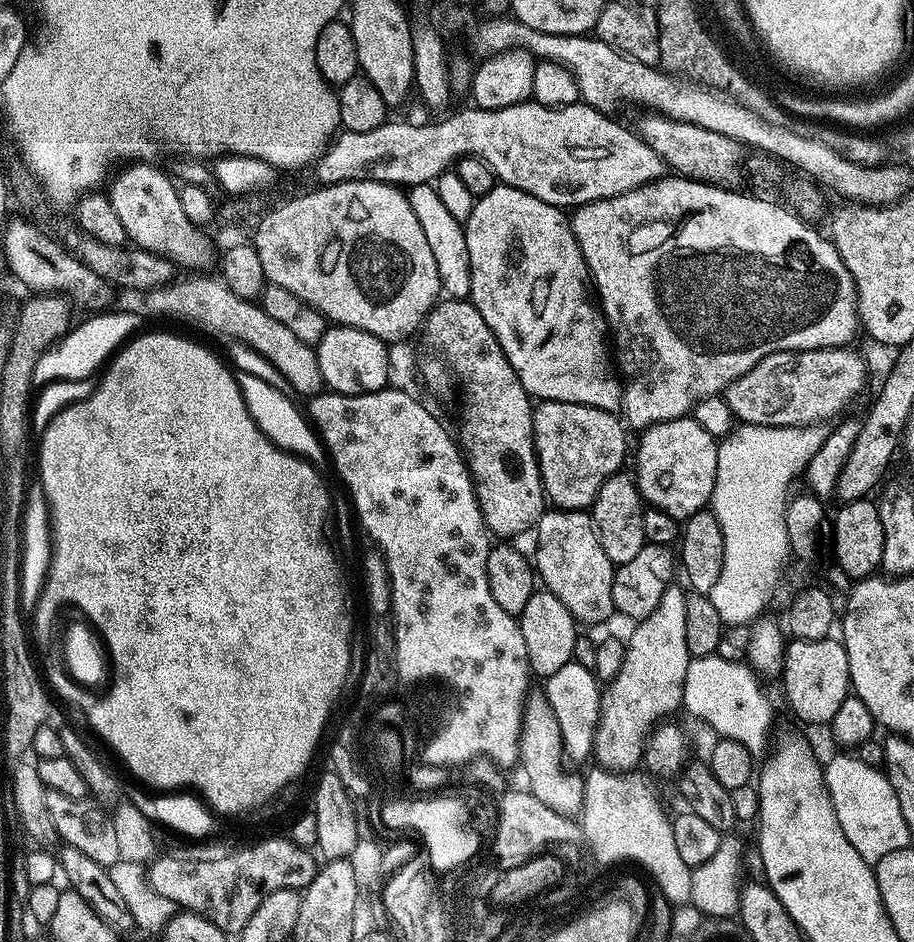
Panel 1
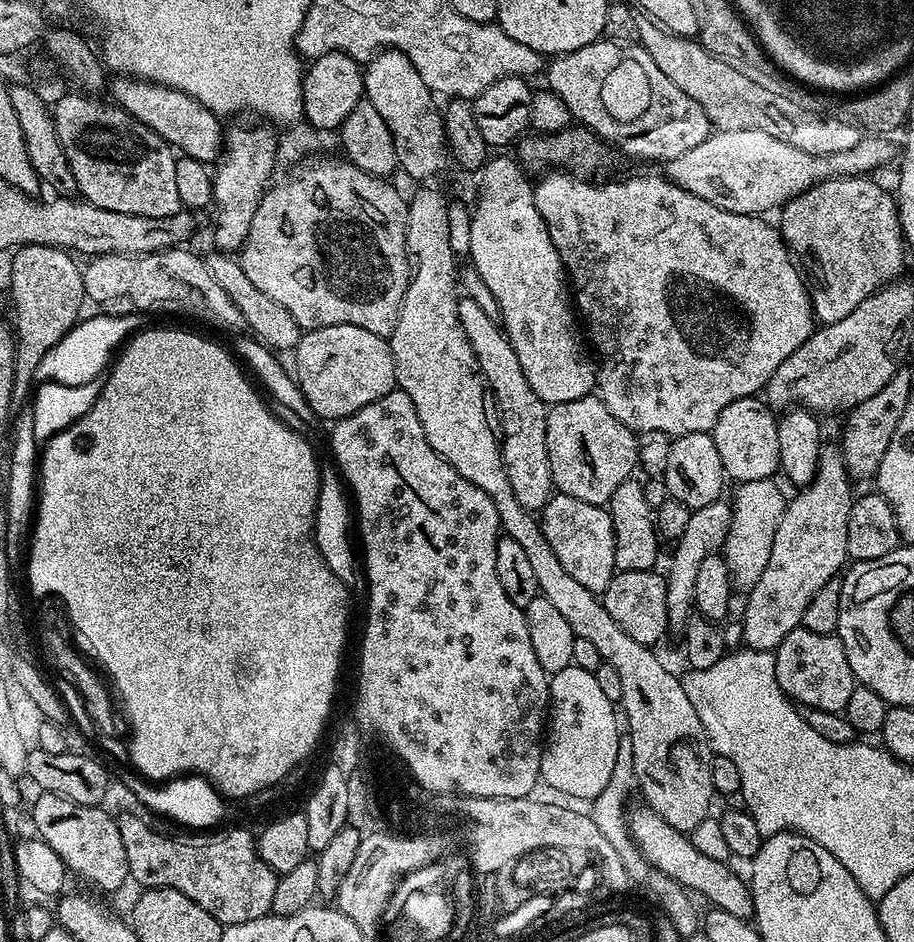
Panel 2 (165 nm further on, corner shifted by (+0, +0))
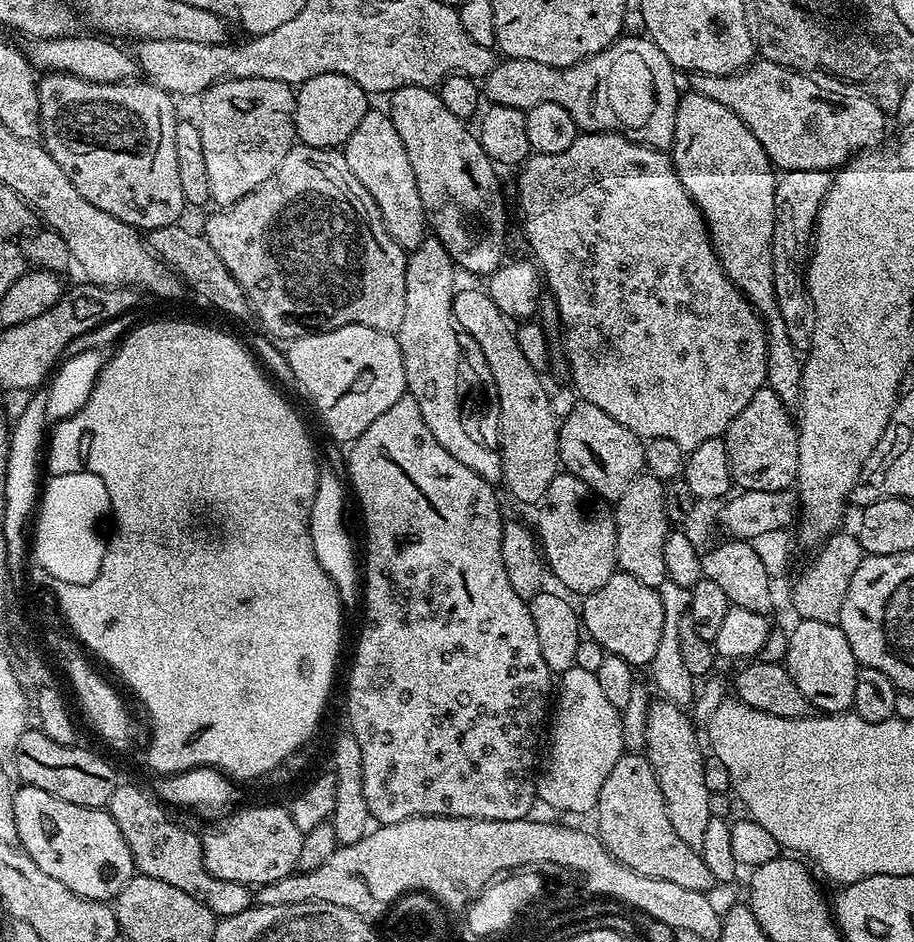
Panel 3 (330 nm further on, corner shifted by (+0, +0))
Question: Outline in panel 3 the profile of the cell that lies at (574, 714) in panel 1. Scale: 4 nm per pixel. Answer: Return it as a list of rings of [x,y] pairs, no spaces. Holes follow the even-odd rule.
[[[578,667],[559,673],[558,695],[554,700],[554,715],[550,720],[552,749],[549,752],[547,749],[546,763],[536,781],[536,795],[541,805],[549,804],[560,812],[591,813],[595,809],[602,782],[606,782],[610,770],[614,770],[614,762],[618,762],[618,758],[626,752],[620,718],[621,709],[610,706],[605,692],[600,689],[596,673]]]

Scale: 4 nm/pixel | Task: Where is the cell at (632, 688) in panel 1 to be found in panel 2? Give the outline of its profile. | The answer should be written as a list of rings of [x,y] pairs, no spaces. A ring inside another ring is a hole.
[[[724,502],[707,504],[695,509],[682,533],[682,538],[675,541],[672,561],[666,571],[666,606],[668,607],[668,627],[672,630],[682,630],[686,626],[688,617],[694,612],[694,578],[698,578],[698,566],[702,566],[702,558],[713,555],[723,549],[724,539],[732,521],[732,511]]]

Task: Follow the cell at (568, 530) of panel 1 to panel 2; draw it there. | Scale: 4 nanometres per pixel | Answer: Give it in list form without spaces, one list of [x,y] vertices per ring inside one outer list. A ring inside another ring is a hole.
[[[553,494],[545,502],[538,519],[546,534],[546,542],[550,542],[550,550],[554,550],[554,554],[558,554],[558,562],[562,562],[562,570],[586,586],[586,590],[603,594],[618,571],[614,558],[614,526],[607,507]]]

